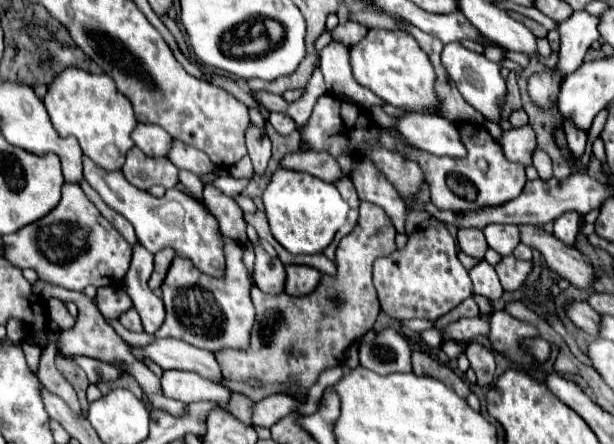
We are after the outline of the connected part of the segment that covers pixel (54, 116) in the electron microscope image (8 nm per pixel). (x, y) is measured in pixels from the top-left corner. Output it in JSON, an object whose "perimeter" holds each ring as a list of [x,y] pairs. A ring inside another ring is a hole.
{"perimeter":[[[66,68],[54,78],[44,96],[50,120],[60,136],[74,136],[84,154],[106,170],[120,170],[126,152],[134,146],[130,134],[136,128],[132,104],[116,88],[108,74],[90,74],[82,68]]]}

